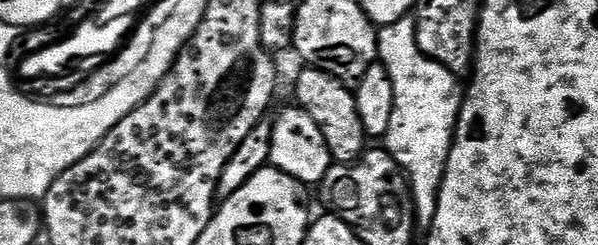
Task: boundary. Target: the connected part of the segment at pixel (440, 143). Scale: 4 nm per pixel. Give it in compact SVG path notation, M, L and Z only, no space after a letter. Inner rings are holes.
M408 16L379 30L378 61L389 72L389 80L393 80L393 120L389 120L385 149L391 155L391 159L398 164L399 169L407 175L411 184L411 198L415 202L418 225L427 228L430 227L437 212L437 200L447 171L451 143L455 140L455 125L459 119L459 110L463 107L464 91L457 75L449 72L449 68L437 64L437 60L425 56L425 52L421 52L421 44L417 44L415 23L414 17Z

